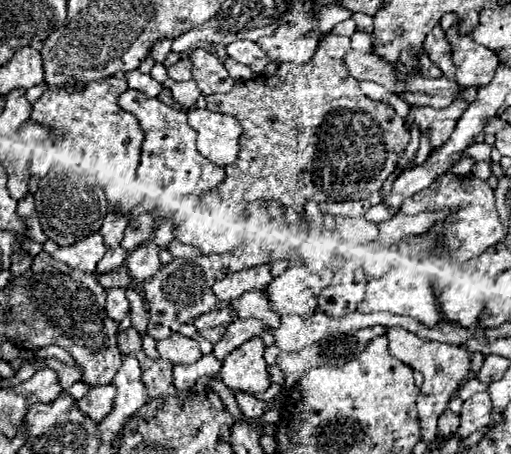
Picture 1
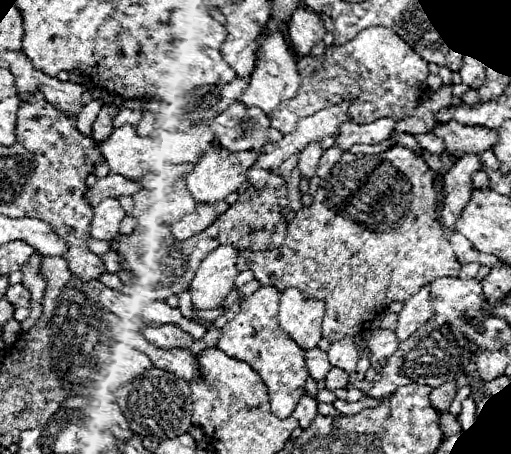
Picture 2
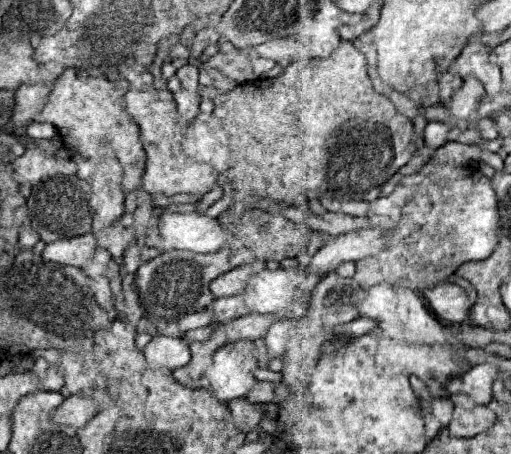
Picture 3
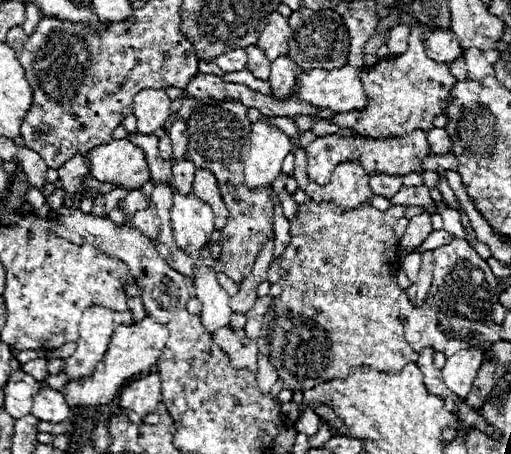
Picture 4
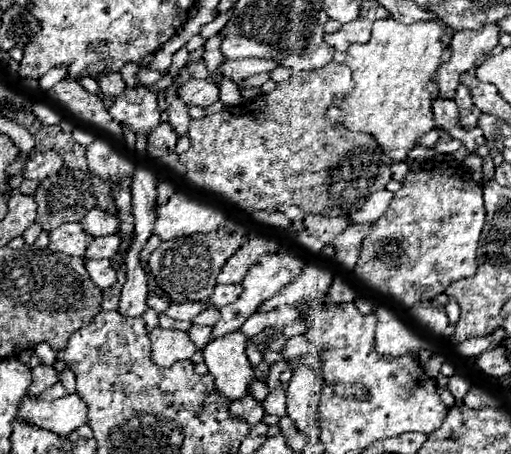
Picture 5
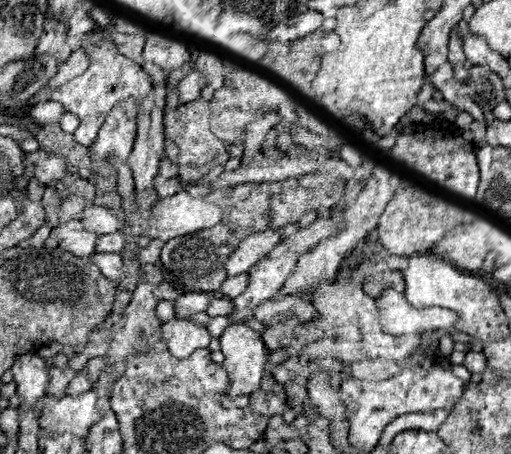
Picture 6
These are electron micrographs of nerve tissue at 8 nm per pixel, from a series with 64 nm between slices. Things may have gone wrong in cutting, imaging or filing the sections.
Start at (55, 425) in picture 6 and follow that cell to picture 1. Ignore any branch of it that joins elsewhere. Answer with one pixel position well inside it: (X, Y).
(99, 403)

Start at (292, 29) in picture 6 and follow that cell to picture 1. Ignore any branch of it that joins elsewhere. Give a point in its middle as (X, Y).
(255, 10)

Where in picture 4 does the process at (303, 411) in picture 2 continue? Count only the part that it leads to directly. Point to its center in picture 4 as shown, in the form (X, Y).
(436, 141)

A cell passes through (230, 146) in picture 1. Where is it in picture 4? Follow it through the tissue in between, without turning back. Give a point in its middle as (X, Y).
(347, 189)

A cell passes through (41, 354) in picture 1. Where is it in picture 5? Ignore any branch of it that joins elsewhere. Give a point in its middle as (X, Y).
(148, 420)

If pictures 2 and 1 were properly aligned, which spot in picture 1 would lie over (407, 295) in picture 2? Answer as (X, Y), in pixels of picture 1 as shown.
(290, 65)

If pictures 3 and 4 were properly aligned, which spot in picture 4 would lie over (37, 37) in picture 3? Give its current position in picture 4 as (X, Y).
(490, 57)

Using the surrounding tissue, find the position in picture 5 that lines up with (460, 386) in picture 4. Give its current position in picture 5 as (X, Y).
(358, 2)

